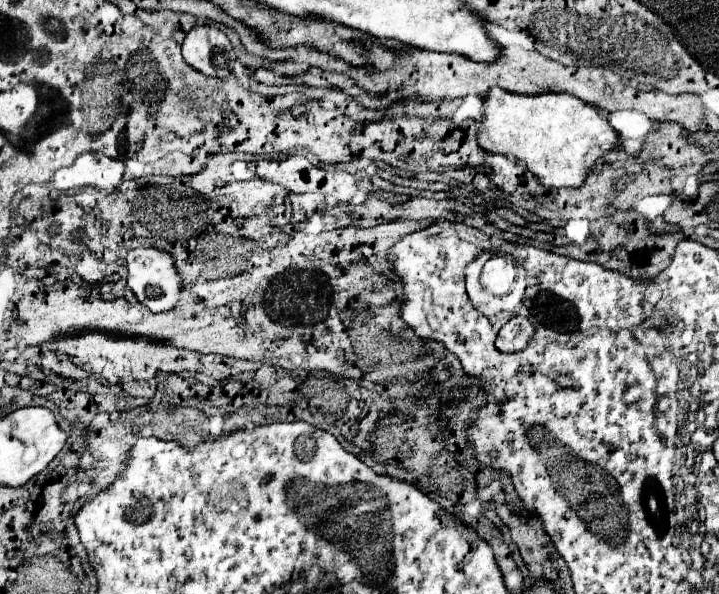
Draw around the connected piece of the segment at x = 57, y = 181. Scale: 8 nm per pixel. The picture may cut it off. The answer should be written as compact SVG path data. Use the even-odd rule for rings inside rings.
M83 152L71 166L63 166L53 172L49 186L75 190L81 186L97 186L101 190L117 190L123 176L123 162L107 158L101 152Z

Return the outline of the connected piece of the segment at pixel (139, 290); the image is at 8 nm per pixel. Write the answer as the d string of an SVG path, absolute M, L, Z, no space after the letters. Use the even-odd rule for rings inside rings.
M135 248L127 252L127 286L135 292L137 300L147 306L151 312L167 312L173 310L175 304L179 302L181 294L183 294L183 284L181 284L181 276L175 268L175 260L169 252L159 250L159 248Z

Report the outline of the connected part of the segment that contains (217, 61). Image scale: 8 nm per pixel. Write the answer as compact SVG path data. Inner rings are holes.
M197 24L187 32L181 48L185 62L207 76L227 78L233 70L235 52L231 40L215 26Z

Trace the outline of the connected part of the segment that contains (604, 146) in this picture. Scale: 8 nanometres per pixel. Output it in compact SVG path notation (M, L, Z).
M491 88L487 98L483 98L483 118L475 122L477 128L477 142L483 150L493 154L511 154L517 160L523 160L527 168L539 178L539 182L547 188L565 188L565 186L581 186L587 172L603 158L605 152L611 152L617 146L617 132L609 126L607 118L585 104L583 100L567 94L567 92L553 92L547 94L511 94L503 88Z

